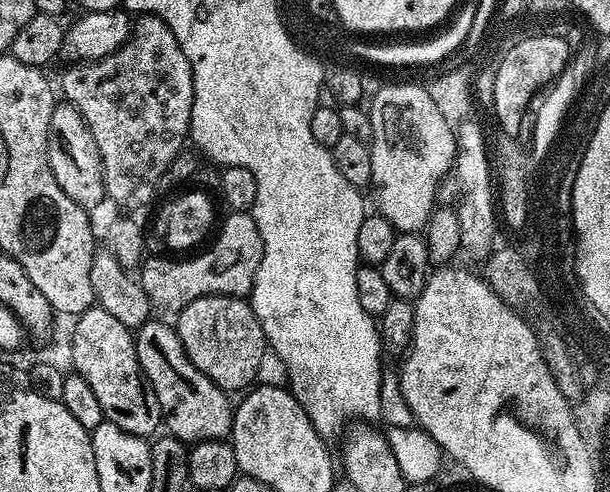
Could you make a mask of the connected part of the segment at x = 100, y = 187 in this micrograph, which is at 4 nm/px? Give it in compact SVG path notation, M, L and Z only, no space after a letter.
M62 100L55 105L50 125L50 143L48 144L48 160L52 168L52 176L56 176L56 184L64 188L67 196L78 206L93 208L107 197L106 185L102 179L102 160L96 144L92 140L92 132L88 124L80 116L80 112L69 102Z

